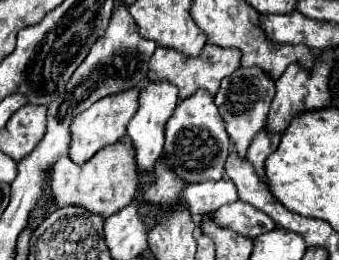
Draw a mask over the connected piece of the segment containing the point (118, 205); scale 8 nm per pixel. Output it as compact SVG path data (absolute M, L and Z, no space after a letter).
M118 142L118 144L110 144L110 146L102 148L98 154L94 154L94 158L90 158L82 166L76 166L68 156L58 158L54 164L52 194L54 194L56 208L78 206L90 214L108 218L134 200L136 186L138 186L138 182L136 182L134 146L126 144L126 142Z

